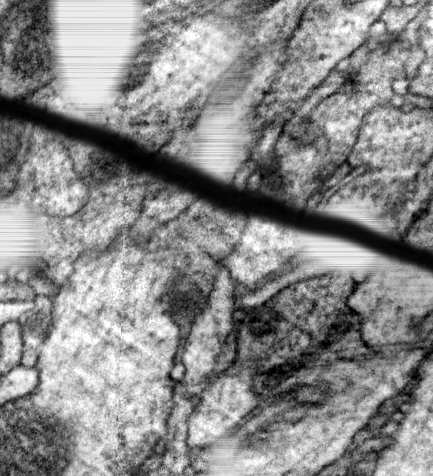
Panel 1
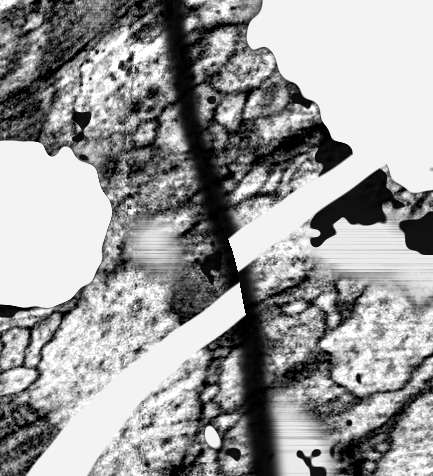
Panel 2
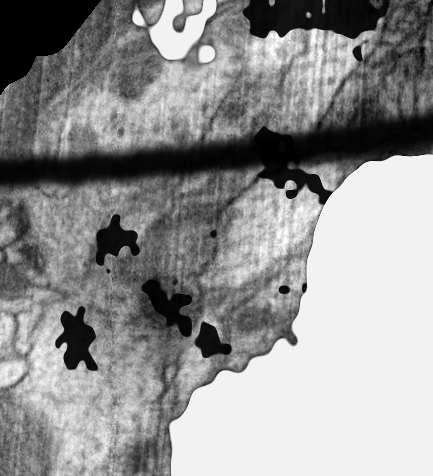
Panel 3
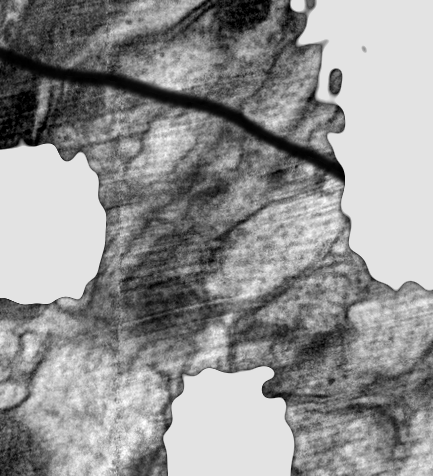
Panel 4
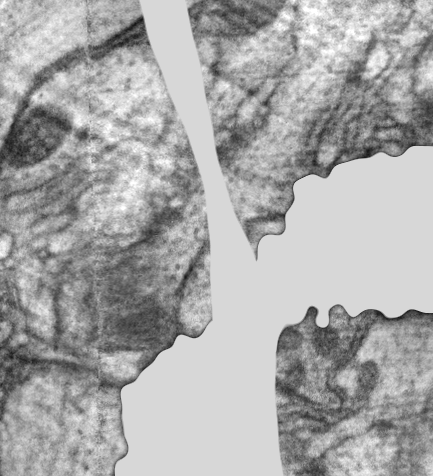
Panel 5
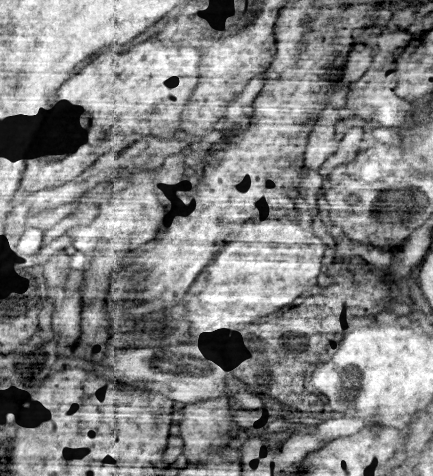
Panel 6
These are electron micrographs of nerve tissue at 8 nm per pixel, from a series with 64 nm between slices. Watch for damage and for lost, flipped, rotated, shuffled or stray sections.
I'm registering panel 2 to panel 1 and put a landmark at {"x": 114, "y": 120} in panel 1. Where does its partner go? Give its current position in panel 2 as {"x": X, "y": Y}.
{"x": 142, "y": 67}

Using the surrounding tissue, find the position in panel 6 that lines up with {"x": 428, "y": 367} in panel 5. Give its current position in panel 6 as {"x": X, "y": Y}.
{"x": 414, "y": 369}

